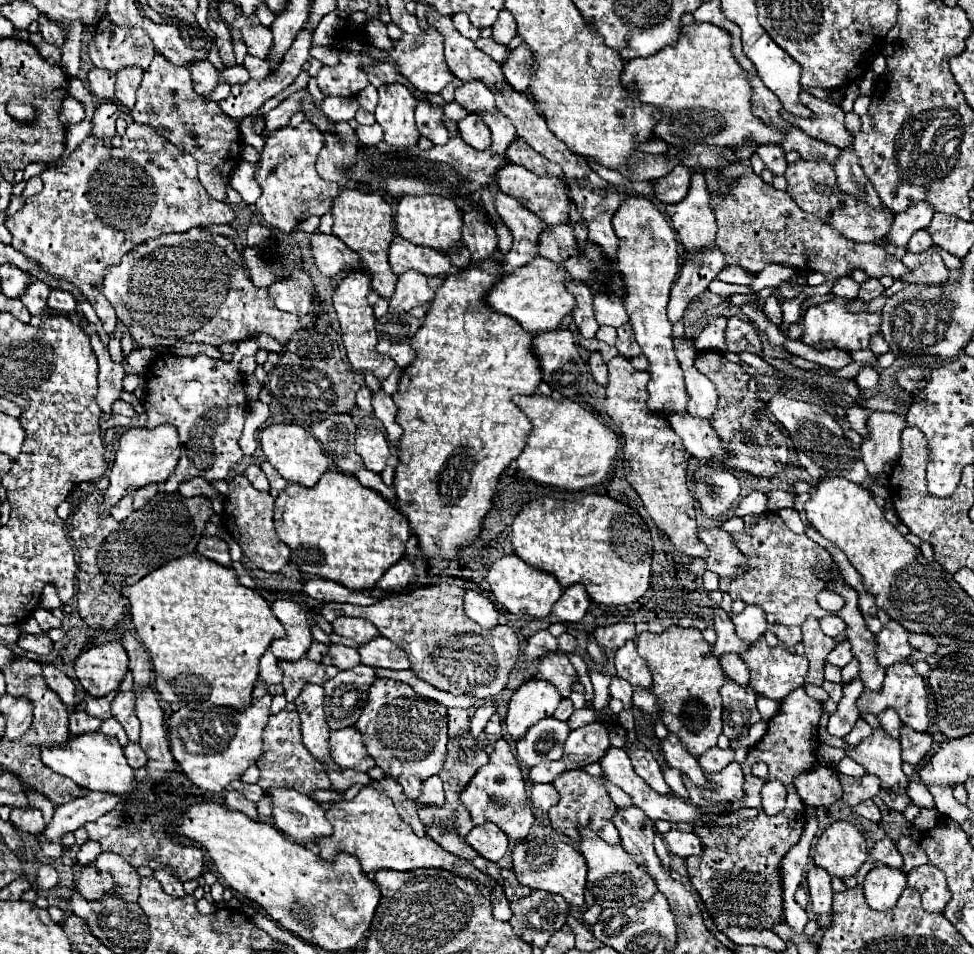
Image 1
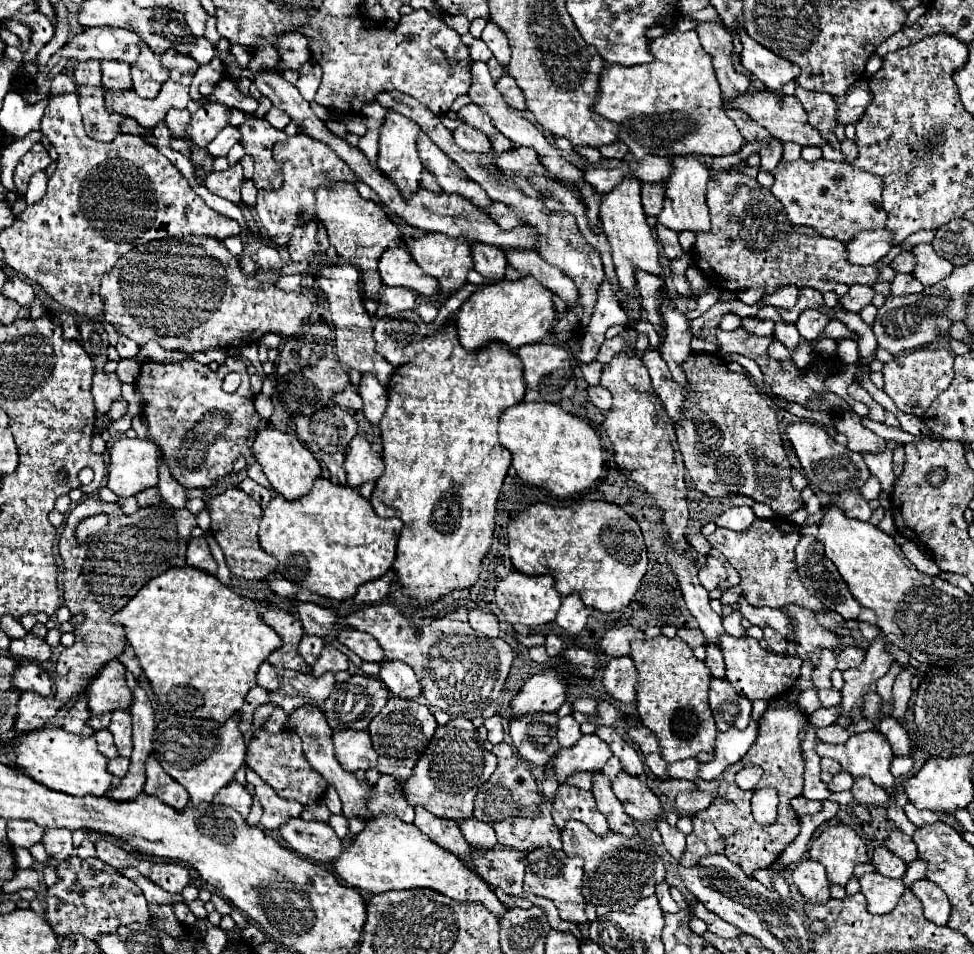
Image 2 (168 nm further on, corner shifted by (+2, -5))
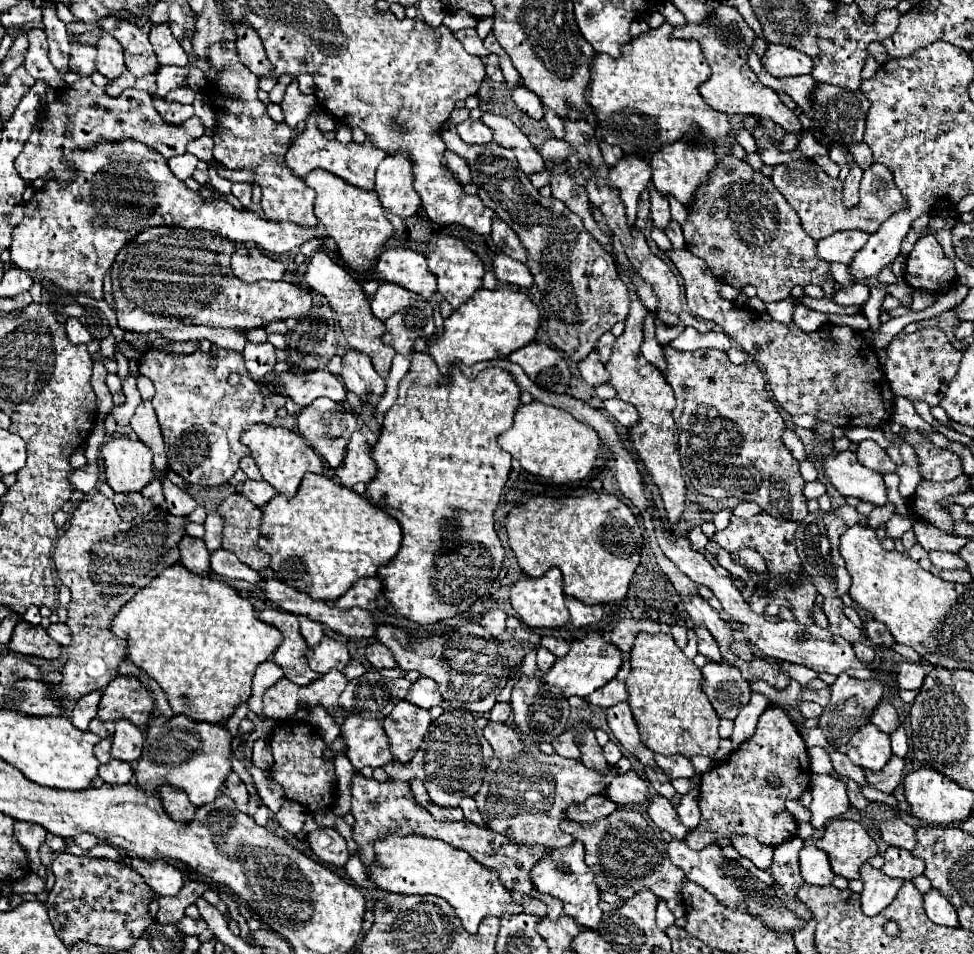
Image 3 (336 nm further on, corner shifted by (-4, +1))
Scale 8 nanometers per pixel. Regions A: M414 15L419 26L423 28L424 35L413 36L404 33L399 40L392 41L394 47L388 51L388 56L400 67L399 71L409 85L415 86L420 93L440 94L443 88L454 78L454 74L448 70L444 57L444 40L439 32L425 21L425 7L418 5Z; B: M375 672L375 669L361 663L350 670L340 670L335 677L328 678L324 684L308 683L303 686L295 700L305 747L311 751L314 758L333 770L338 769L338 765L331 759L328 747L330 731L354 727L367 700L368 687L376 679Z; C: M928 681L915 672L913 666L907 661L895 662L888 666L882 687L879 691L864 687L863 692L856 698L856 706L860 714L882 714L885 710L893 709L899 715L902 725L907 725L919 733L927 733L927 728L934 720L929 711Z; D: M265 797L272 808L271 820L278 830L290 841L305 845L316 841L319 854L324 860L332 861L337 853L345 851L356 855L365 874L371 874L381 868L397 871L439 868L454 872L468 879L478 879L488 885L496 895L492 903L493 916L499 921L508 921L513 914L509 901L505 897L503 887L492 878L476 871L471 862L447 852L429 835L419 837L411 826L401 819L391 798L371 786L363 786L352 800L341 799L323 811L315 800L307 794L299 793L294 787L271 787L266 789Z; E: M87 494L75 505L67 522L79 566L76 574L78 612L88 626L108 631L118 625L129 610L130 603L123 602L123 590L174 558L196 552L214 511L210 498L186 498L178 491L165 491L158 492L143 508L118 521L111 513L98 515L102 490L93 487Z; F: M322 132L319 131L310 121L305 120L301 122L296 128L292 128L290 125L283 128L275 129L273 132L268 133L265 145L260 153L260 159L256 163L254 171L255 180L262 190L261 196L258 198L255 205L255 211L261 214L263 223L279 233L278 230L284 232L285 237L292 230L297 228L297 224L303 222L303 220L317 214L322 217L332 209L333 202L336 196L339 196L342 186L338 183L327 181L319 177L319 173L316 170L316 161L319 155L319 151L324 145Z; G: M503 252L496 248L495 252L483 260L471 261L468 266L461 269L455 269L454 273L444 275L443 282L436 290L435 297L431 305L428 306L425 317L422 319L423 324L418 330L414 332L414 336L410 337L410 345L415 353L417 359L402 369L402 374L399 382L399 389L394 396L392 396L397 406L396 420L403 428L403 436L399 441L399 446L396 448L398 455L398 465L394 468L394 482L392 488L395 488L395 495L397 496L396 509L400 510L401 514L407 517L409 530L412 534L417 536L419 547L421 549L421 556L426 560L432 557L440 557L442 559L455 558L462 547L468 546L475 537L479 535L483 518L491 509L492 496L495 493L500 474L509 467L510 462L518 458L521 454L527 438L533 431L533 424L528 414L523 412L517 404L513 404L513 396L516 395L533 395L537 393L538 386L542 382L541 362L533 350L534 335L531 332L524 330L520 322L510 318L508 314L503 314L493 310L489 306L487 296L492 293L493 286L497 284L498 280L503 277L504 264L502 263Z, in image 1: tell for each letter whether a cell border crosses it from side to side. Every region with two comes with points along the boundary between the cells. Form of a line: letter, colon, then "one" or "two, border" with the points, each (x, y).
A: one
B: two, border (322, 684), (323, 713), (330, 730)
C: one
D: two, border (324, 811), (324, 815), (331, 826), (331, 832), (325, 836), (320, 835), (316, 840)
E: one
F: one
G: one

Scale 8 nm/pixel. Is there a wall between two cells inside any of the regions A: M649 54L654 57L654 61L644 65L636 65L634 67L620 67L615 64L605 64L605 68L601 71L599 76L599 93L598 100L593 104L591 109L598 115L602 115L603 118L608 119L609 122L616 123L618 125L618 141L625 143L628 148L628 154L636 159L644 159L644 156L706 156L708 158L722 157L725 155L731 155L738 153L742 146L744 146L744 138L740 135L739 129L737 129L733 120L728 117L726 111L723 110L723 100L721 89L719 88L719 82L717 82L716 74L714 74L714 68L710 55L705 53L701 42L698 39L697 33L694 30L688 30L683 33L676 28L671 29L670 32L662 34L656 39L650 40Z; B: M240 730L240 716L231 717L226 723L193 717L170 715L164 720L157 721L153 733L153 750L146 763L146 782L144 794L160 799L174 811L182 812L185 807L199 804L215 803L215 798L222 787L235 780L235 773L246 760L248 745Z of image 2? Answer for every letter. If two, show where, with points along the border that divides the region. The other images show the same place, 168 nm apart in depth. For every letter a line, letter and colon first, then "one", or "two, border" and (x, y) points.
A: one
B: two, border (152, 753), (161, 768), (184, 788), (190, 803)

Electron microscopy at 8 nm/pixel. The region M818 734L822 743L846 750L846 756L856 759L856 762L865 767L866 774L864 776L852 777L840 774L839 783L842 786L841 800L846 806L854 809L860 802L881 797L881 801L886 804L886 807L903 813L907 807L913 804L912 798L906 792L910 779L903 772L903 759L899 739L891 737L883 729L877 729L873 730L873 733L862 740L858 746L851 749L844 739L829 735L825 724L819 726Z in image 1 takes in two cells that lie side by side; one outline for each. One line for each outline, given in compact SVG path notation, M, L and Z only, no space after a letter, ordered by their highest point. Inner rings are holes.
M825 724L819 726L818 734L822 743L846 750L846 756L854 758L856 762L862 764L865 767L866 773L879 778L881 789L878 797L881 797L881 801L886 804L886 807L903 813L907 807L913 804L912 798L910 798L906 792L910 779L903 772L903 759L899 739L891 737L890 734L883 729L877 729L873 730L873 733L862 740L858 746L851 749L847 743L845 743L844 739L829 735Z
M868 773L860 777L840 774L839 783L842 786L841 800L852 809L860 802L878 797L881 789L879 778Z

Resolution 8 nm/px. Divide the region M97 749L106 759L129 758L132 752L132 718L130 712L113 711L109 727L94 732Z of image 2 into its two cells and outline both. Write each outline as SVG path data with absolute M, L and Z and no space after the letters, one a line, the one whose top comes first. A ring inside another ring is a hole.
M113 711L108 727L113 734L118 757L129 758L132 752L132 718L130 712Z
M108 728L94 732L94 737L96 739L97 749L101 755L104 755L108 760L118 757L117 747L114 747L113 734Z

